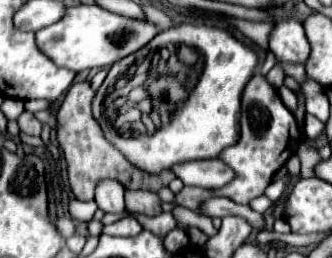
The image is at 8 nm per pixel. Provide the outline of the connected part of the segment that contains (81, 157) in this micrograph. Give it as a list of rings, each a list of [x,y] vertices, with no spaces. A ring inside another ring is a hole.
[[[87,81],[83,83],[73,83],[71,89],[65,95],[63,105],[59,107],[57,113],[57,139],[59,145],[65,153],[65,161],[67,161],[67,173],[69,173],[69,183],[71,189],[75,193],[77,199],[81,201],[91,201],[95,195],[95,183],[103,177],[111,177],[123,183],[125,189],[147,189],[147,191],[157,191],[159,187],[167,187],[169,181],[175,179],[175,175],[171,171],[161,171],[161,175],[149,175],[143,169],[139,169],[137,165],[133,165],[103,133],[101,125],[97,123],[97,119],[93,117],[91,111],[91,103],[93,103],[93,89]]]

